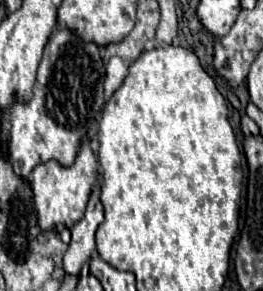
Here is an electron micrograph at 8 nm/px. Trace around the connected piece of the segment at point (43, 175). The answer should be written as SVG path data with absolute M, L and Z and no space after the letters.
M83 138L81 150L79 150L77 160L73 162L71 168L63 168L55 160L39 164L29 176L29 186L33 190L39 228L43 232L55 232L57 226L61 226L61 224L67 228L73 228L73 224L77 220L81 220L81 216L85 212L89 194L91 194L95 182L97 182L97 158L89 148L87 138Z

